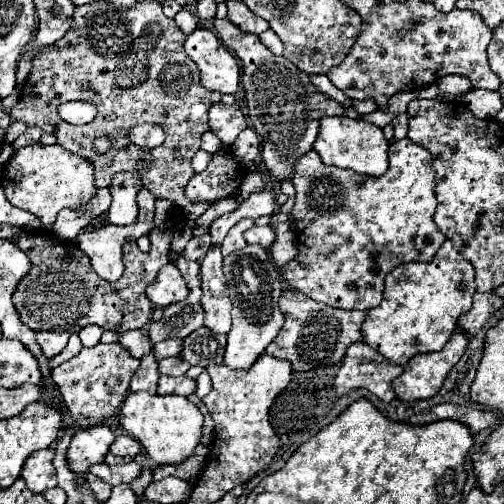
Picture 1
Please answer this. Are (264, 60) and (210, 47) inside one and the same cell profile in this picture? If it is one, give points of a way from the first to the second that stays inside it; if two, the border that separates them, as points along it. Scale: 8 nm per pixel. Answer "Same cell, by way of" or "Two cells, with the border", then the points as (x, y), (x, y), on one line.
Two cells, with the border (211, 27), (213, 28), (214, 33), (216, 33), (216, 35), (220, 38), (220, 41), (238, 58), (238, 61), (240, 61), (240, 65)

